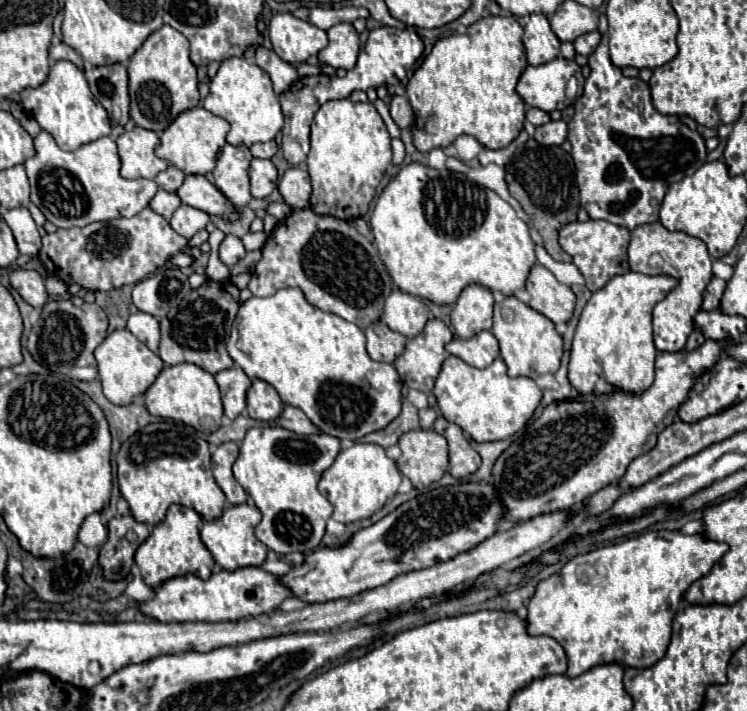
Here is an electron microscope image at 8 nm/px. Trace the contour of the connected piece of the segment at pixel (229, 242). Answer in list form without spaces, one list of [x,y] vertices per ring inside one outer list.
[[[226,235],[226,239],[224,239],[222,245],[220,245],[220,261],[222,261],[224,265],[232,267],[232,265],[236,265],[244,255],[246,255],[246,249],[244,249],[242,241],[240,241],[238,237],[234,237],[234,235]]]

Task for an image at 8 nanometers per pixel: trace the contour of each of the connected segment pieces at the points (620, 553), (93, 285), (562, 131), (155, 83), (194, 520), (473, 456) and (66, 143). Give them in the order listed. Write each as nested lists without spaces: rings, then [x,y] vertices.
[[[648,531],[638,537],[628,537],[620,543],[604,545],[586,555],[578,555],[570,559],[558,573],[538,583],[536,593],[526,605],[526,631],[528,635],[548,635],[562,645],[568,655],[568,677],[578,677],[602,663],[646,669],[664,657],[666,645],[670,645],[670,617],[674,617],[672,611],[678,609],[686,589],[696,579],[704,577],[726,553],[726,549],[726,543],[704,541],[702,535]]]
[[[142,209],[130,219],[110,219],[100,223],[90,223],[86,227],[58,229],[42,237],[42,249],[38,253],[40,261],[48,269],[48,259],[52,261],[52,273],[66,281],[68,285],[78,283],[84,289],[108,291],[122,285],[134,285],[160,269],[168,257],[176,253],[190,253],[200,257],[200,249],[190,249],[188,239],[178,237],[170,223],[154,213],[152,209]]]
[[[560,119],[560,121],[550,121],[550,123],[546,123],[546,125],[536,127],[534,139],[536,139],[540,145],[562,145],[562,143],[566,141],[566,135],[568,135],[568,127],[566,127],[566,123]]]
[[[164,25],[154,31],[128,63],[130,117],[138,127],[162,135],[162,131],[186,109],[200,103],[196,65],[188,57],[188,41],[182,33]]]
[[[172,505],[166,513],[166,519],[156,525],[152,529],[152,535],[138,547],[136,551],[136,565],[144,577],[144,583],[150,585],[152,589],[160,587],[164,581],[168,579],[174,579],[174,577],[184,577],[184,575],[196,575],[200,579],[208,579],[212,575],[212,569],[214,569],[214,559],[210,555],[210,551],[206,549],[206,545],[202,543],[200,539],[200,531],[198,531],[198,525],[200,525],[202,517],[194,511],[194,509],[186,509],[182,505]]]
[[[438,415],[434,423],[434,431],[444,435],[450,445],[450,475],[454,475],[456,479],[464,479],[480,467],[480,455],[474,451],[468,437],[458,425]]]
[[[56,61],[50,69],[48,79],[36,89],[24,89],[20,93],[20,101],[24,105],[24,111],[32,115],[38,125],[48,131],[56,139],[58,147],[64,151],[74,151],[84,143],[110,135],[106,109],[102,109],[102,105],[94,101],[84,73],[70,61]]]

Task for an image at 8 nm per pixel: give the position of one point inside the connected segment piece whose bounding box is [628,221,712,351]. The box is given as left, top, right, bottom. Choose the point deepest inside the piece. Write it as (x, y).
(654, 250)

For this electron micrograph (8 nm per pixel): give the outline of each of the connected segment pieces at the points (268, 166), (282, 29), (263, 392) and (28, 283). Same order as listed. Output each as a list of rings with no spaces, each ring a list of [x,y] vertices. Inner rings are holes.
[[[252,159],[250,165],[250,183],[252,183],[252,197],[262,199],[268,197],[278,181],[278,169],[270,159]]]
[[[276,13],[270,19],[268,35],[276,55],[290,65],[304,63],[310,55],[324,49],[328,41],[326,31],[294,17],[292,13]]]
[[[254,379],[248,393],[248,413],[258,421],[276,421],[282,415],[284,403],[278,397],[276,389],[266,381]]]
[[[16,269],[10,273],[10,285],[28,301],[32,307],[44,307],[48,301],[48,291],[44,287],[44,281],[38,271],[28,269]]]

